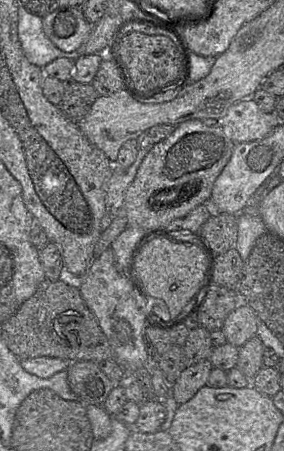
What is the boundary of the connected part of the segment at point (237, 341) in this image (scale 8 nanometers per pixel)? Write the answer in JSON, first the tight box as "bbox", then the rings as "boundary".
{"bbox":[221,303,259,349],"boundary":[[[240,303],[226,318],[221,330],[227,343],[239,349],[257,335],[259,318],[247,304]]]}

